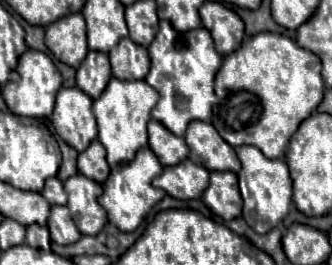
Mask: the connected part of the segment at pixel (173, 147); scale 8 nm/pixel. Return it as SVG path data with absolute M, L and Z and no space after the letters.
M148 122L148 144L162 162L162 166L174 166L188 156L188 146L184 138L172 134L162 122Z

